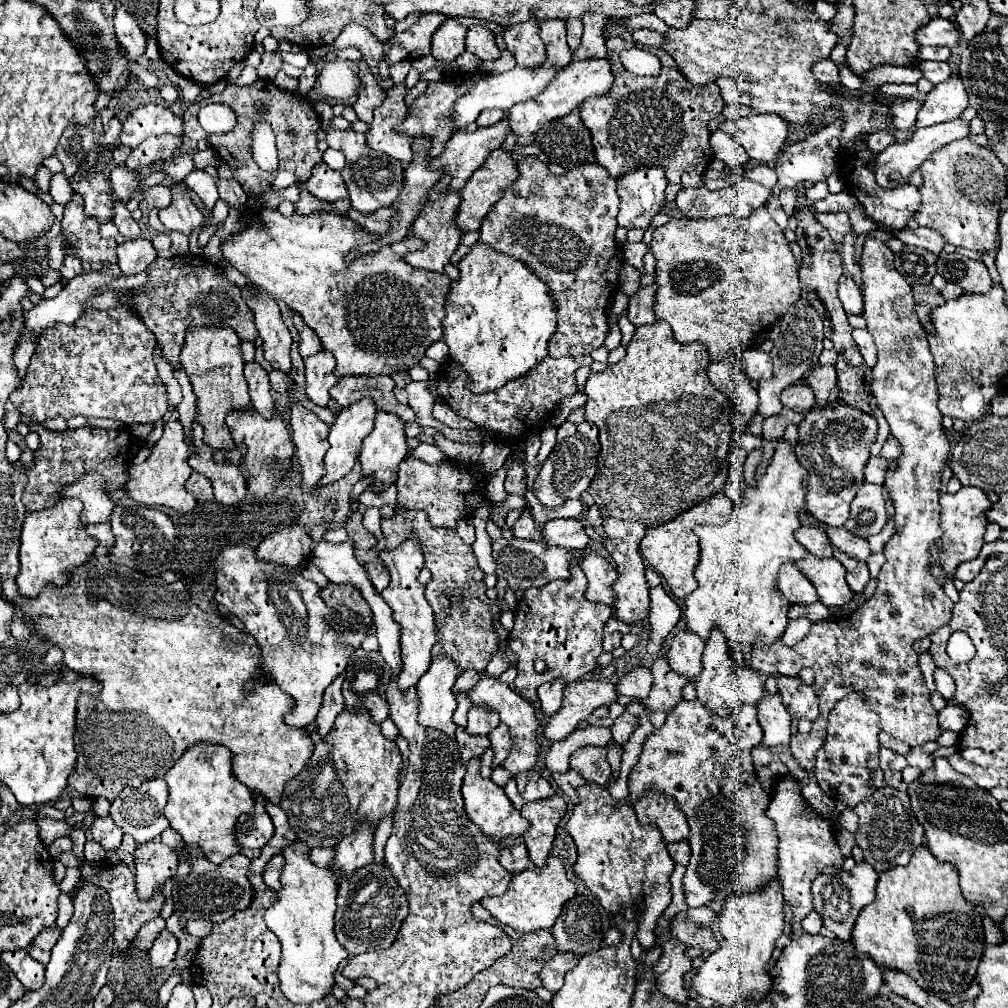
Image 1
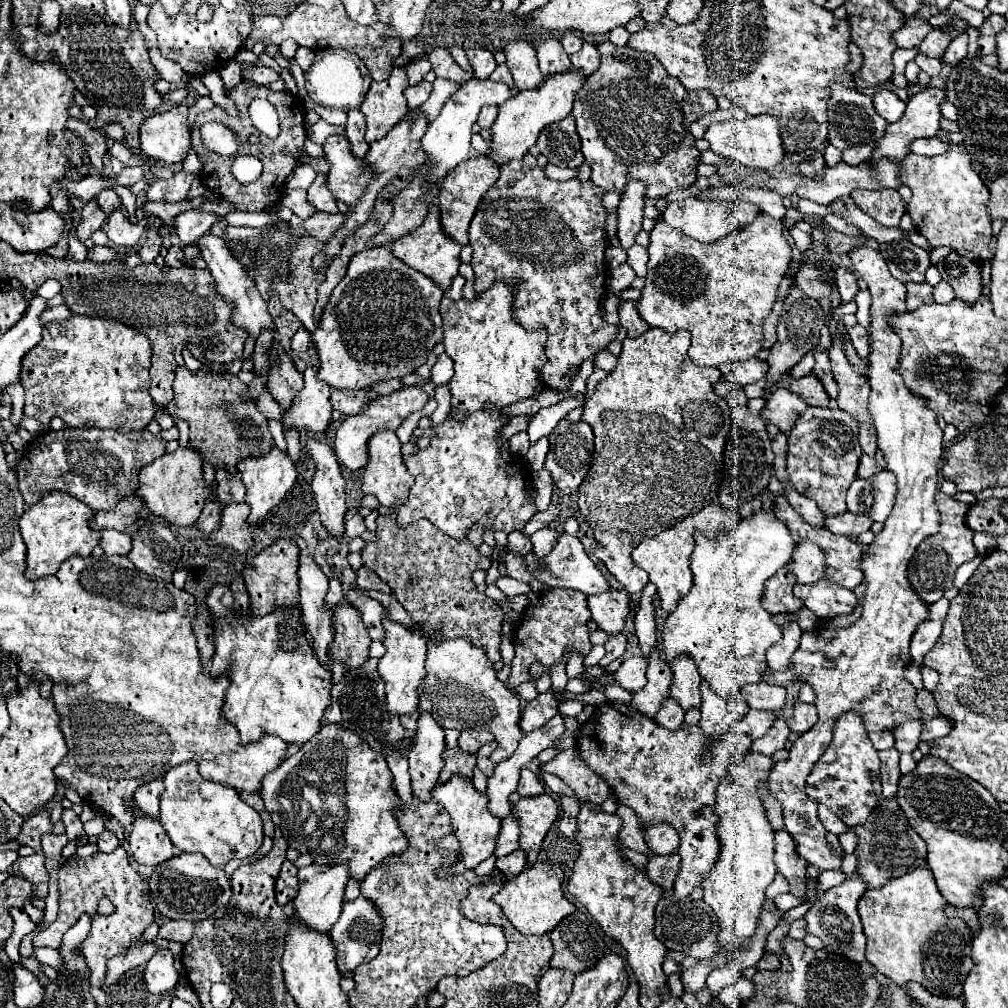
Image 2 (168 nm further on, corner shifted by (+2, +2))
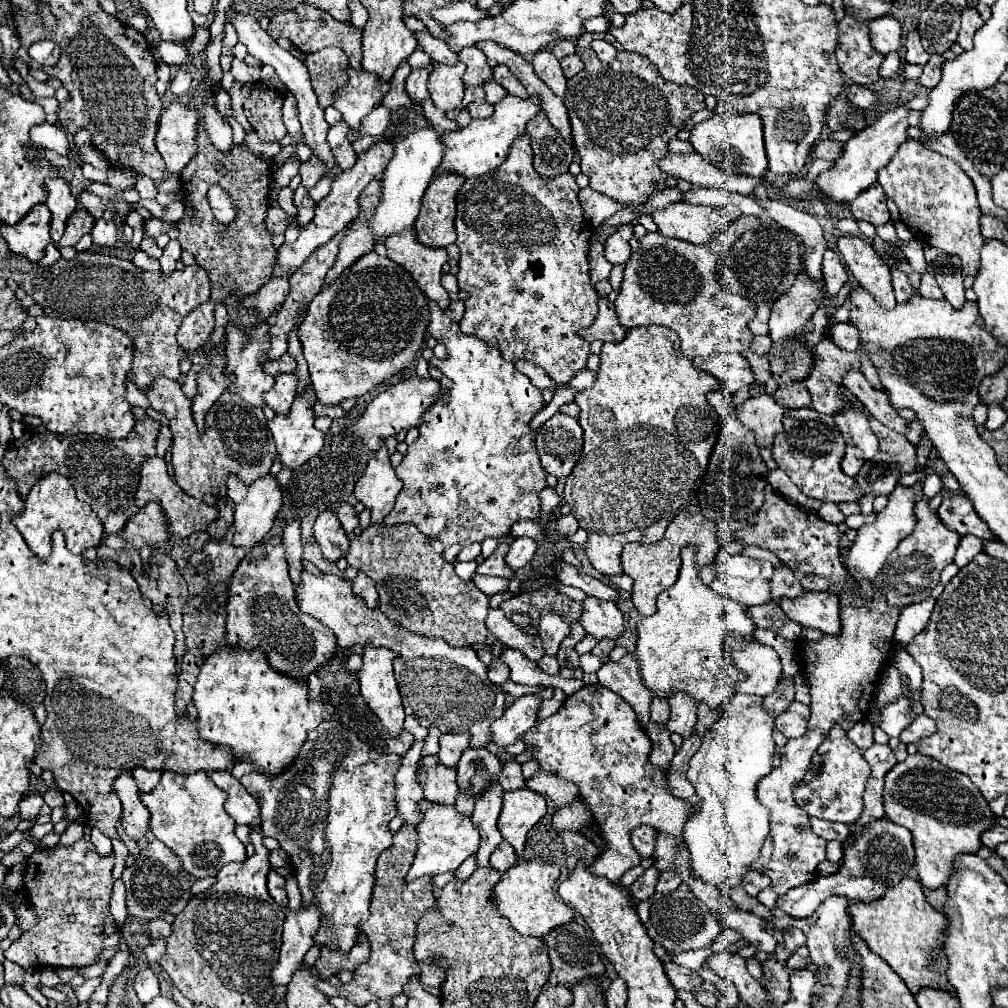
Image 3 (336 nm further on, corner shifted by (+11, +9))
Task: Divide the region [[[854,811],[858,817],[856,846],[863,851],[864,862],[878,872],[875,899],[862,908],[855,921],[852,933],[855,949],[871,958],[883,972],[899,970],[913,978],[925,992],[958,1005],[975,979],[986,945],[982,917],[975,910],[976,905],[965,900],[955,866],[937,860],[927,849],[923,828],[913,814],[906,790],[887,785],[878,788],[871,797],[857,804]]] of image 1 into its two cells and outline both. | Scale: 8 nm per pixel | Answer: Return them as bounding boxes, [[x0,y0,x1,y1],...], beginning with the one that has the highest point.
[[855,786,926,872],[852,845,986,1006]]

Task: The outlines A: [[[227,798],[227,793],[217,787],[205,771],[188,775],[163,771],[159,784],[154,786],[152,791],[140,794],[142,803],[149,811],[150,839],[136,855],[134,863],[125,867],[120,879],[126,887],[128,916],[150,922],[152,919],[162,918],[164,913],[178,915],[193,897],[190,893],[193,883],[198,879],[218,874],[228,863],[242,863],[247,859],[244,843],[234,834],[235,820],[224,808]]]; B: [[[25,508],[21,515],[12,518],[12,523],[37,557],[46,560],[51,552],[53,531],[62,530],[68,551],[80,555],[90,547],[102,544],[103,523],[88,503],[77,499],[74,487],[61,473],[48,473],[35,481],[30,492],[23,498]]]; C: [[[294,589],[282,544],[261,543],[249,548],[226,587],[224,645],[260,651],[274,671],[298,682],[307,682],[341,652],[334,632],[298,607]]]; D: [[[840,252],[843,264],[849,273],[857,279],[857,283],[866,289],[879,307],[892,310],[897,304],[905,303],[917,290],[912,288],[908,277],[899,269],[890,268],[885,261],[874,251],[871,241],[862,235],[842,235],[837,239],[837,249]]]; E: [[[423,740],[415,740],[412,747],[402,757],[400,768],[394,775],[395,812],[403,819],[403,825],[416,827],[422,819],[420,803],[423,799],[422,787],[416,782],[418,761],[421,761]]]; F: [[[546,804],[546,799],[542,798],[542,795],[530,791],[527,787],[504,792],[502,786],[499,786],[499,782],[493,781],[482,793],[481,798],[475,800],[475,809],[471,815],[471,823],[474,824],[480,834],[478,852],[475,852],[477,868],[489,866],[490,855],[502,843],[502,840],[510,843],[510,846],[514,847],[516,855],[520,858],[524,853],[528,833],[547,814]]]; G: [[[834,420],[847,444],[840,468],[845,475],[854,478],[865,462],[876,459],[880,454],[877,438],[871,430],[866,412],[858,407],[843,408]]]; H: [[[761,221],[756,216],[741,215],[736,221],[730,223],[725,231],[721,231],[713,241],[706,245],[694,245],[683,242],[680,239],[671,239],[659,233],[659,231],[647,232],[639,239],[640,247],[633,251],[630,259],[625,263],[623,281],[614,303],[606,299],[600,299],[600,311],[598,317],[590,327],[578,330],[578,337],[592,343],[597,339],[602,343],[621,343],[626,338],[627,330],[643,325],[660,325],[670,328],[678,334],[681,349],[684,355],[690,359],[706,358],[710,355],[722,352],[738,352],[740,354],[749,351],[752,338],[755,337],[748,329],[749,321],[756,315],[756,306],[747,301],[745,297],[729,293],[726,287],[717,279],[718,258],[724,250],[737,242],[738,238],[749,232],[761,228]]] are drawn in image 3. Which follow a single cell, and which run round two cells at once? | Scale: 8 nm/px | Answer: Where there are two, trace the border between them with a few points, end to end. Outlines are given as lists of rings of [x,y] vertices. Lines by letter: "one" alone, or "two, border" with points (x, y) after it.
A: two, border (150, 837), (157, 838), (178, 860), (181, 868), (187, 874), (191, 874), (197, 879)
B: one
C: one
D: two, border (891, 268), (891, 286), (897, 303)
E: one
F: two, border (505, 792), (501, 796), (501, 806), (496, 819), (497, 829), (503, 839)
G: two, border (847, 446), (850, 444), (855, 445), (861, 451), (865, 461)
H: two, border (613, 303), (617, 321), (627, 329)

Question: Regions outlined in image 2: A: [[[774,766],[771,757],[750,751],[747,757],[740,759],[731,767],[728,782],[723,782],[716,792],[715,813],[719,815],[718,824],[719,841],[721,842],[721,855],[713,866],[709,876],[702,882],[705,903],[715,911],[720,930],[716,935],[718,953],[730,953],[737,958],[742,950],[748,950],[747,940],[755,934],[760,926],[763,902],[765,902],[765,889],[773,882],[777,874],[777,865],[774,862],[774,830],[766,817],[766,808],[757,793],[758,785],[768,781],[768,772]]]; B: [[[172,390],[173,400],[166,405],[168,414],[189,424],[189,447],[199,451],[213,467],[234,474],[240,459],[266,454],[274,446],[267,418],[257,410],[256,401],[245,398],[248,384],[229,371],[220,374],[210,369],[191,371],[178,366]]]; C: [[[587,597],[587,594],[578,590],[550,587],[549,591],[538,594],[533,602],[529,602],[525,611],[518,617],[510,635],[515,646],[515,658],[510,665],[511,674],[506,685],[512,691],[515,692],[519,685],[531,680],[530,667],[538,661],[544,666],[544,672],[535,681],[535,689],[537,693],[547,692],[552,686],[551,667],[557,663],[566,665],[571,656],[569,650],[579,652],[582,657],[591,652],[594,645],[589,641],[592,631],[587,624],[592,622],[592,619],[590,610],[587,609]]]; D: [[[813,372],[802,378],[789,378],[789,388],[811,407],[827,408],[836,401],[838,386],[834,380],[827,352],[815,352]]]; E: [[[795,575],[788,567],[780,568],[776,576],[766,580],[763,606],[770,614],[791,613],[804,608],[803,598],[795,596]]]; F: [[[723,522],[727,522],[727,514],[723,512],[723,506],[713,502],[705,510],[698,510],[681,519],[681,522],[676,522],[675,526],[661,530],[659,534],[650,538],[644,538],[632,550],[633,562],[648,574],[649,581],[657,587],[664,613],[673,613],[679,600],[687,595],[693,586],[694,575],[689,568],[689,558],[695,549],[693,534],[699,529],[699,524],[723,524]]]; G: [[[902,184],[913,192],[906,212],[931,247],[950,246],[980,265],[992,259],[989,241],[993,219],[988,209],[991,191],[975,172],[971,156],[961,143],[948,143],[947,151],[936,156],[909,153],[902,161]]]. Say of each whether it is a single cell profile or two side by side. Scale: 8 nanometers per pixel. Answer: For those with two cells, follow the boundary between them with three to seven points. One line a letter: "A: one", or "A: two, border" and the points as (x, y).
A: one
B: one
C: one
D: two, border (812, 373), (820, 380), (828, 398), (832, 402)
E: one
F: one
G: one

